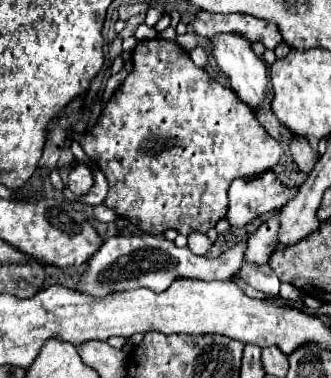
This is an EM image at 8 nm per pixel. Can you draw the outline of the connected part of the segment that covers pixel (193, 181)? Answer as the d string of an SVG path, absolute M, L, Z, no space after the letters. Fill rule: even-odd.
M155 38L155 40L141 40L133 54L131 54L131 60L133 60L133 68L131 72L127 74L127 78L121 82L121 86L115 90L115 94L109 98L109 102L105 104L97 124L85 132L85 134L75 134L75 132L69 132L69 136L73 136L73 140L77 140L85 154L95 160L101 170L107 174L107 180L109 180L109 194L105 198L105 206L111 208L119 218L127 218L131 224L135 224L139 230L143 230L145 234L163 234L165 230L169 228L175 228L179 234L183 236L189 236L189 232L197 230L197 232L207 232L211 226L217 224L219 218L223 218L227 214L227 190L231 186L231 182L235 178L251 178L251 176L257 176L261 172L267 172L271 170L275 164L279 164L281 156L283 156L283 146L279 140L271 138L265 128L257 122L253 110L239 102L237 94L233 94L231 88L223 88L221 84L217 84L215 80L209 78L209 74L203 70L203 68L197 68L189 54L175 42L167 42L163 38Z

